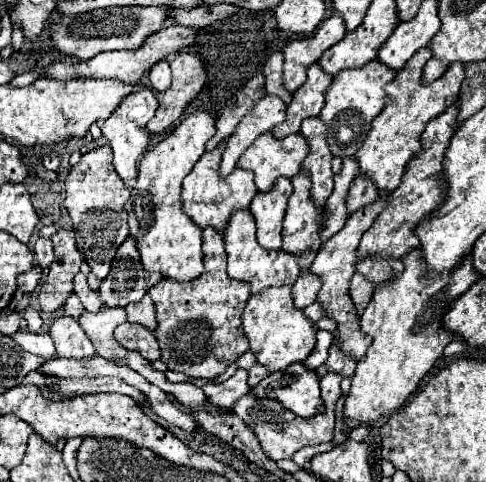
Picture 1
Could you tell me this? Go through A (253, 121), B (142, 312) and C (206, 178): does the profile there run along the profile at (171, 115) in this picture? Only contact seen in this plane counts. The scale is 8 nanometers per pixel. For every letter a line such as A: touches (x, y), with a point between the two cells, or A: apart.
A: apart
B: apart
C: apart

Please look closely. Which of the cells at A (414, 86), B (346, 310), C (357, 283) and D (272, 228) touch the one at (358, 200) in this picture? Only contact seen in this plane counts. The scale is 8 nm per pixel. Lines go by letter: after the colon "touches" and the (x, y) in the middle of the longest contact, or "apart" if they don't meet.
A: touches (371, 180)
B: touches (366, 204)
C: apart
D: apart

